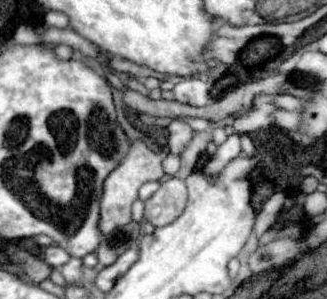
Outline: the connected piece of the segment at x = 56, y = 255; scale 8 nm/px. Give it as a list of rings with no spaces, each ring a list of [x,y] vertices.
[[[49,246],[49,248],[45,250],[43,258],[45,258],[45,262],[47,262],[47,264],[51,264],[51,266],[59,268],[59,266],[63,266],[63,264],[69,260],[69,254],[67,254],[63,248],[57,248],[57,246]]]

